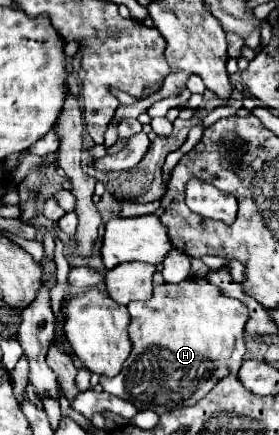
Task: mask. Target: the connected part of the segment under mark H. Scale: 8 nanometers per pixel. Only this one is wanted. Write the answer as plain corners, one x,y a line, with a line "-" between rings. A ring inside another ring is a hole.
187,277
175,285
157,285
149,301
129,303
129,313
133,351
121,373
117,377
101,377
99,385
111,395
131,401
139,411
151,409
163,415
165,411
193,405
219,379
237,373
243,363
247,307
239,299
225,297
207,279

